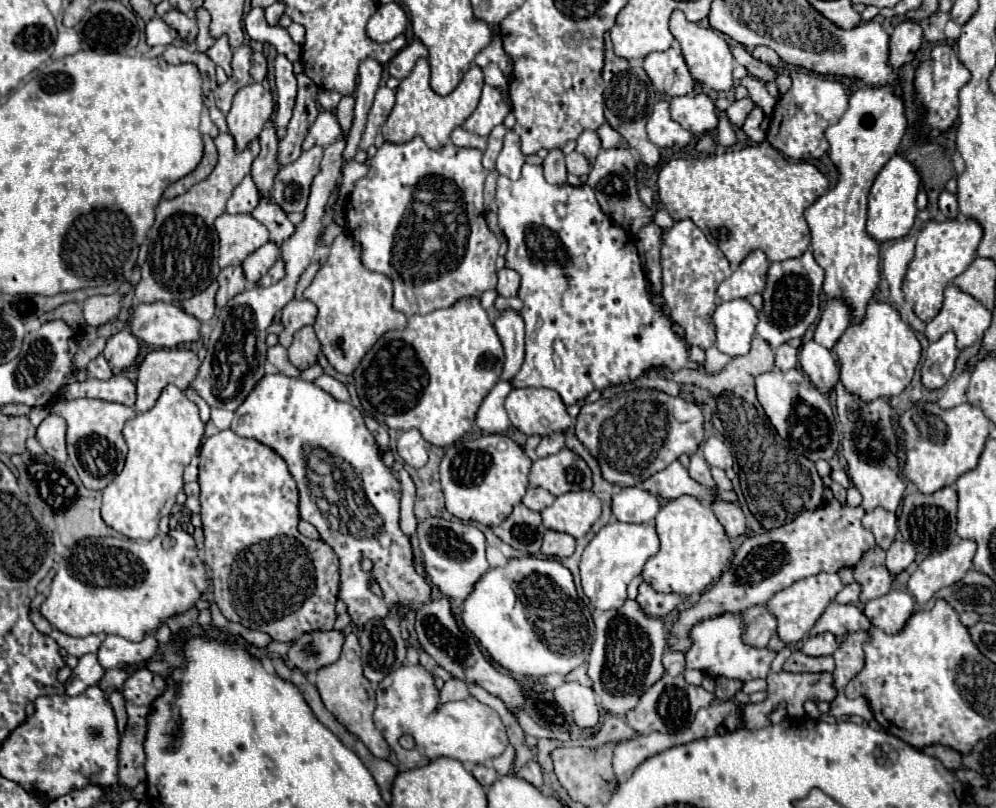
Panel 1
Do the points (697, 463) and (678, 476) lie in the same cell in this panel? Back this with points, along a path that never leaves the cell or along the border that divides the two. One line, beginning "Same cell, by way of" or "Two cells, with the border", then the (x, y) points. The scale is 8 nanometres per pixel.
Two cells, with the border (687, 468), (690, 477), (694, 481), (703, 485), (706, 489), (715, 492)

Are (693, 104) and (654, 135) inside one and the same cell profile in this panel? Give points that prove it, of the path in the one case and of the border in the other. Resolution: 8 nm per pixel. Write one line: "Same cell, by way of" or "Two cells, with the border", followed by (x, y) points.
Two cells, with the border (669, 99), (669, 110), (672, 119), (680, 123), (680, 125), (682, 125), (684, 129), (687, 129), (688, 131), (695, 133), (698, 137)

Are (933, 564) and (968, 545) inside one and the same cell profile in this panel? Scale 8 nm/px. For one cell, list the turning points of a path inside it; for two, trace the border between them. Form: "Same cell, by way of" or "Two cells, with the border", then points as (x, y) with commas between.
Same cell, by way of (949, 554)

